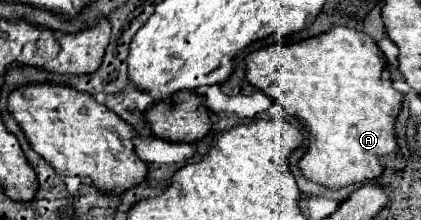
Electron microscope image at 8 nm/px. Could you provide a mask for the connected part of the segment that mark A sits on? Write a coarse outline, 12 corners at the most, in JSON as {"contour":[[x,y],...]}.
{"contour":[[337,27],[247,55],[303,121],[301,173],[329,189],[395,167],[377,43]]}

